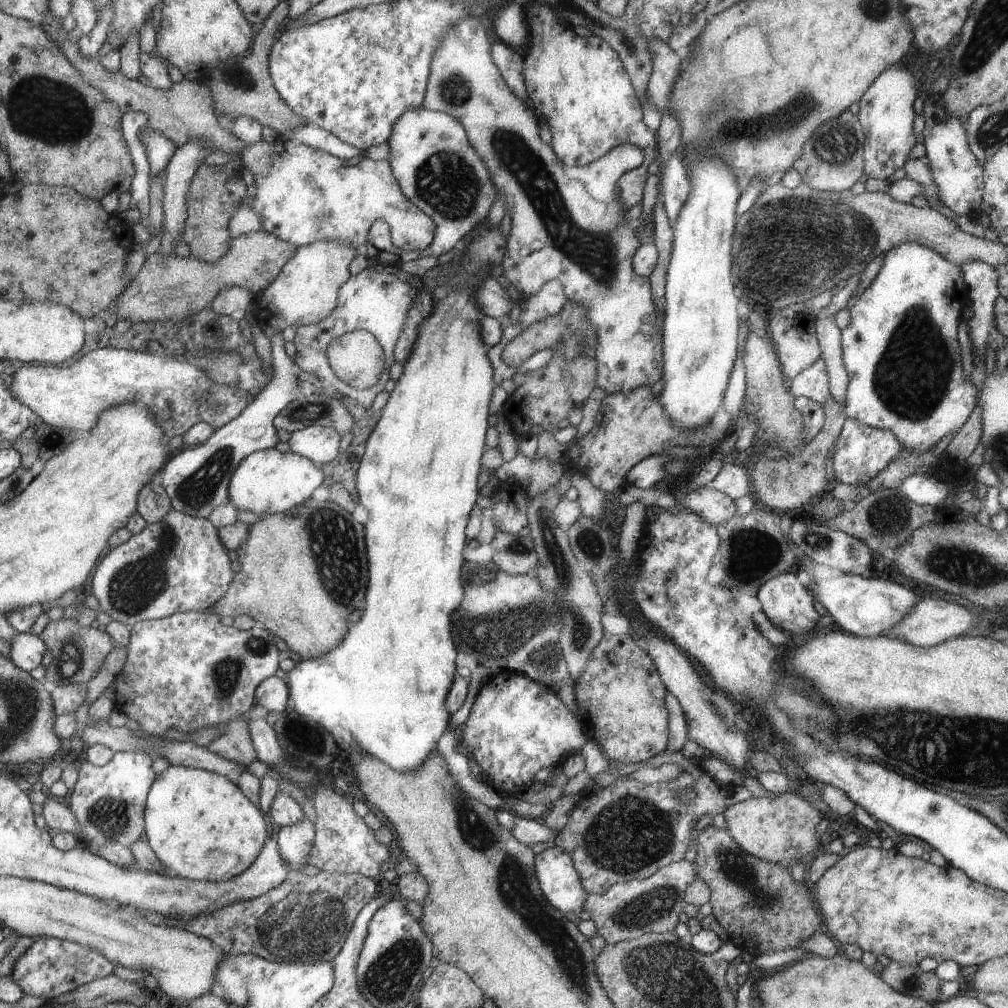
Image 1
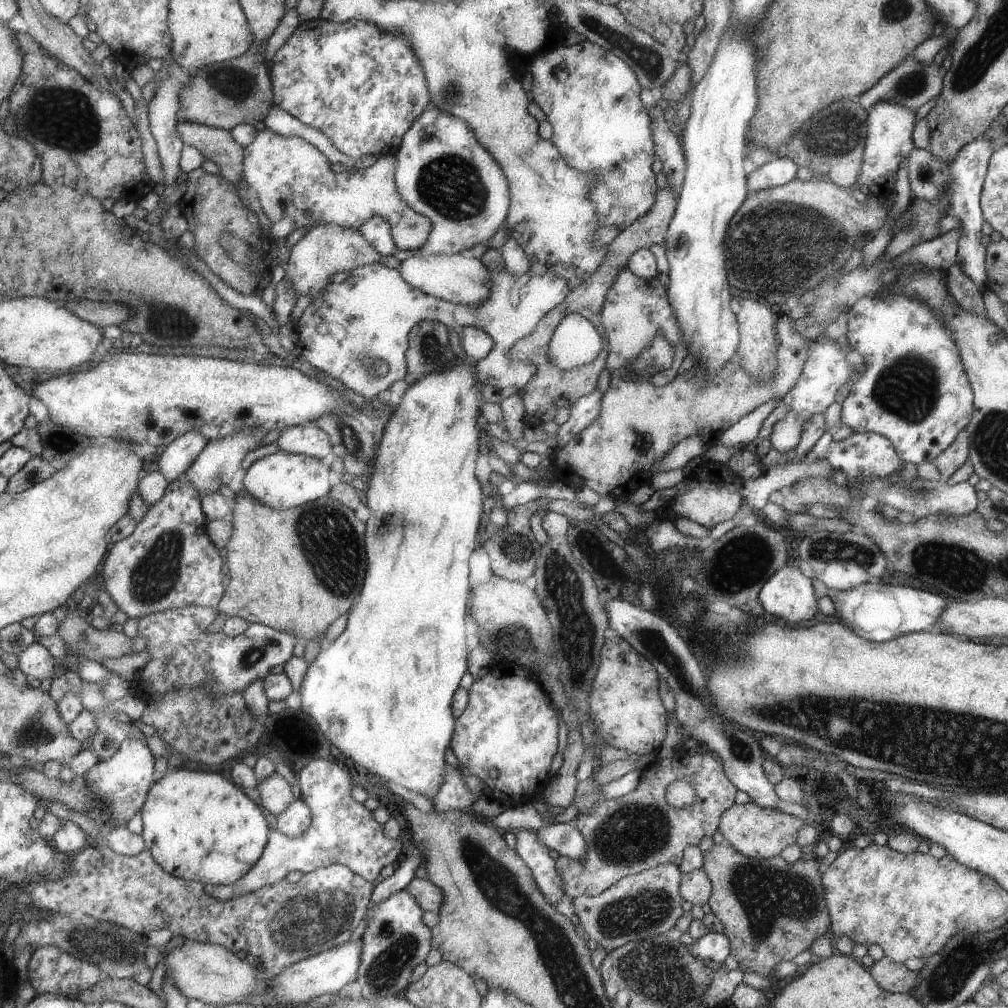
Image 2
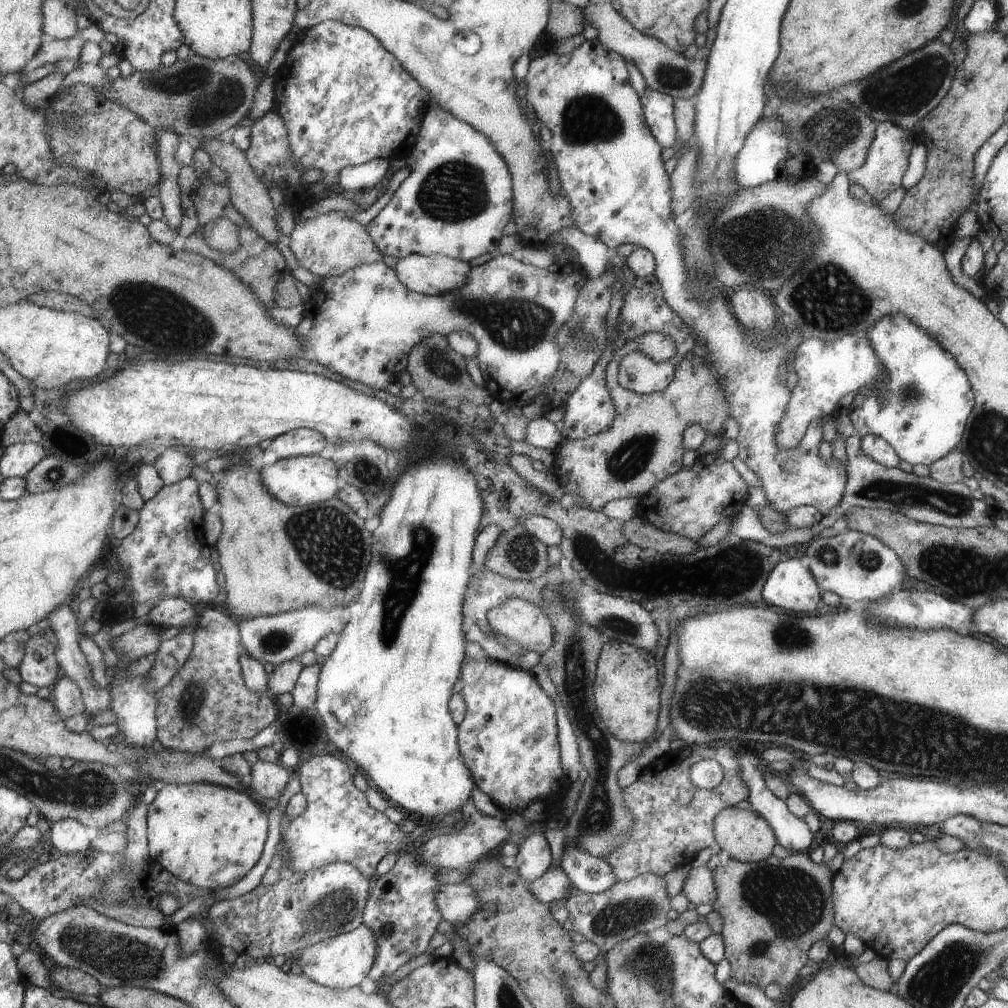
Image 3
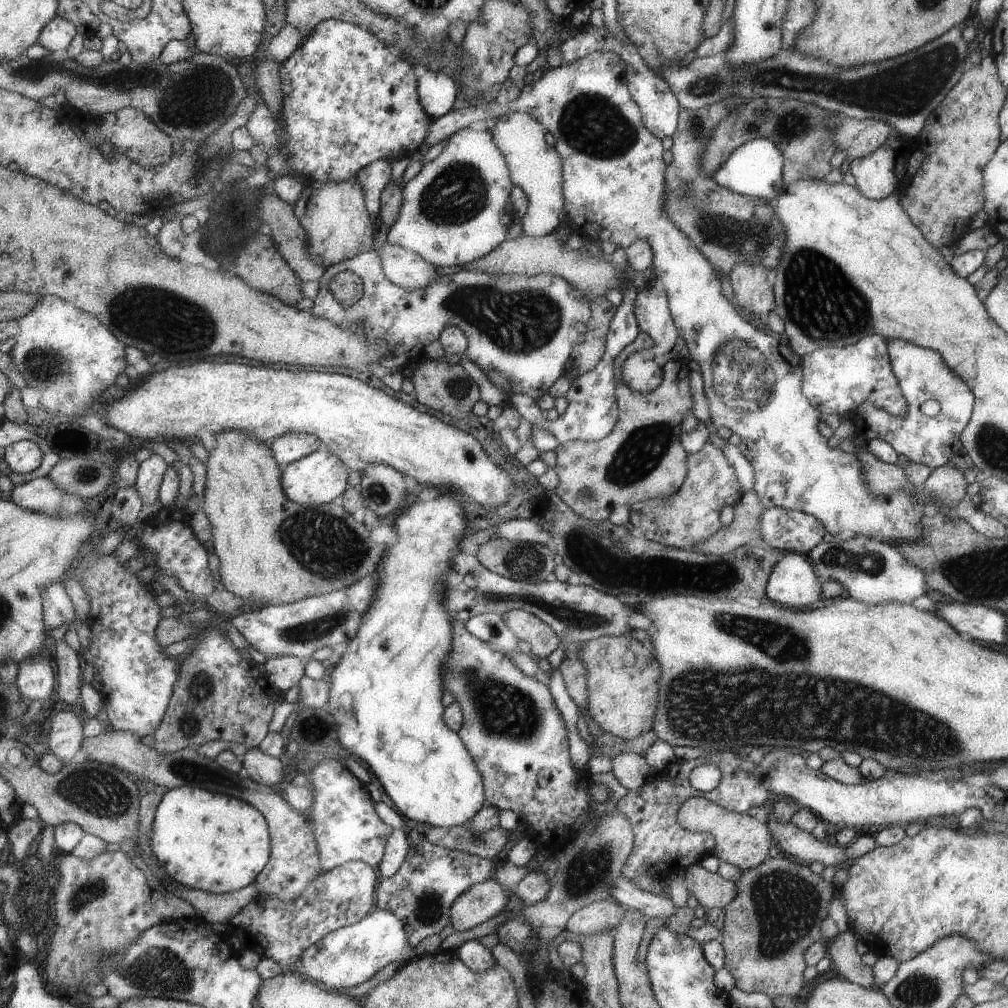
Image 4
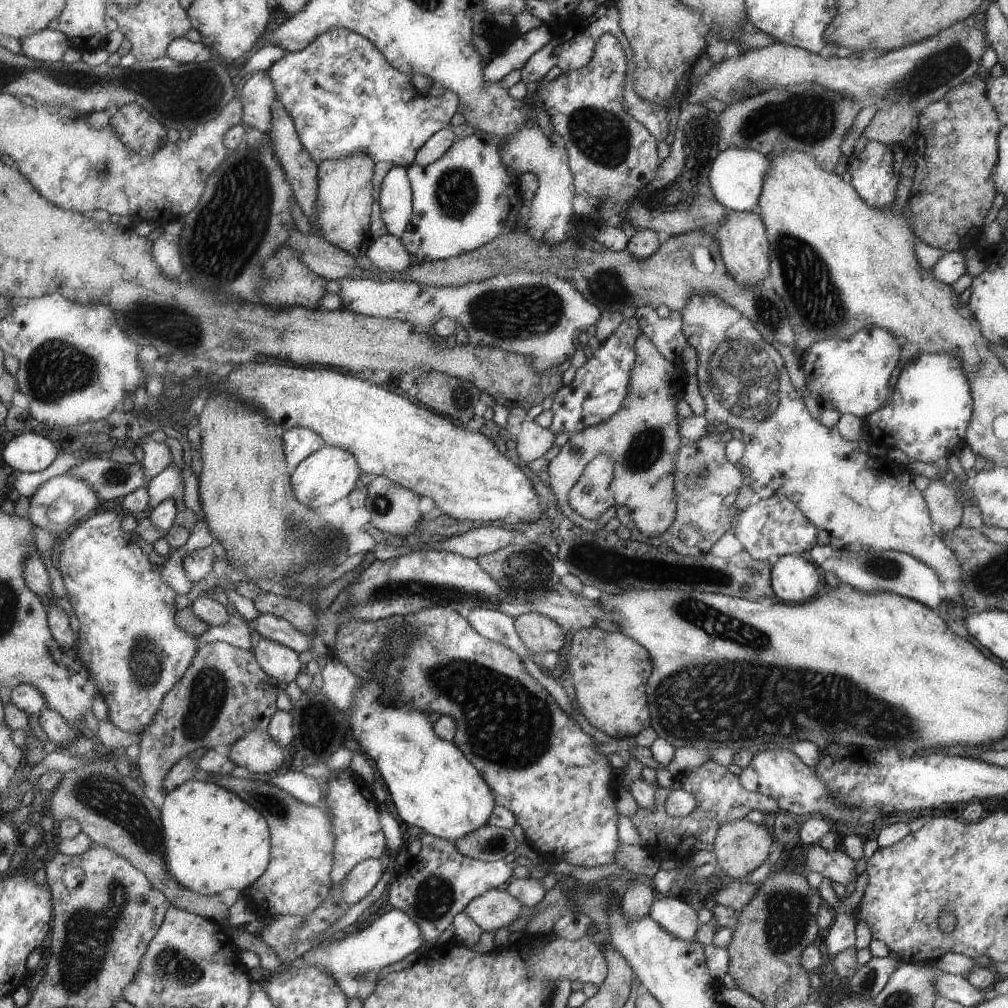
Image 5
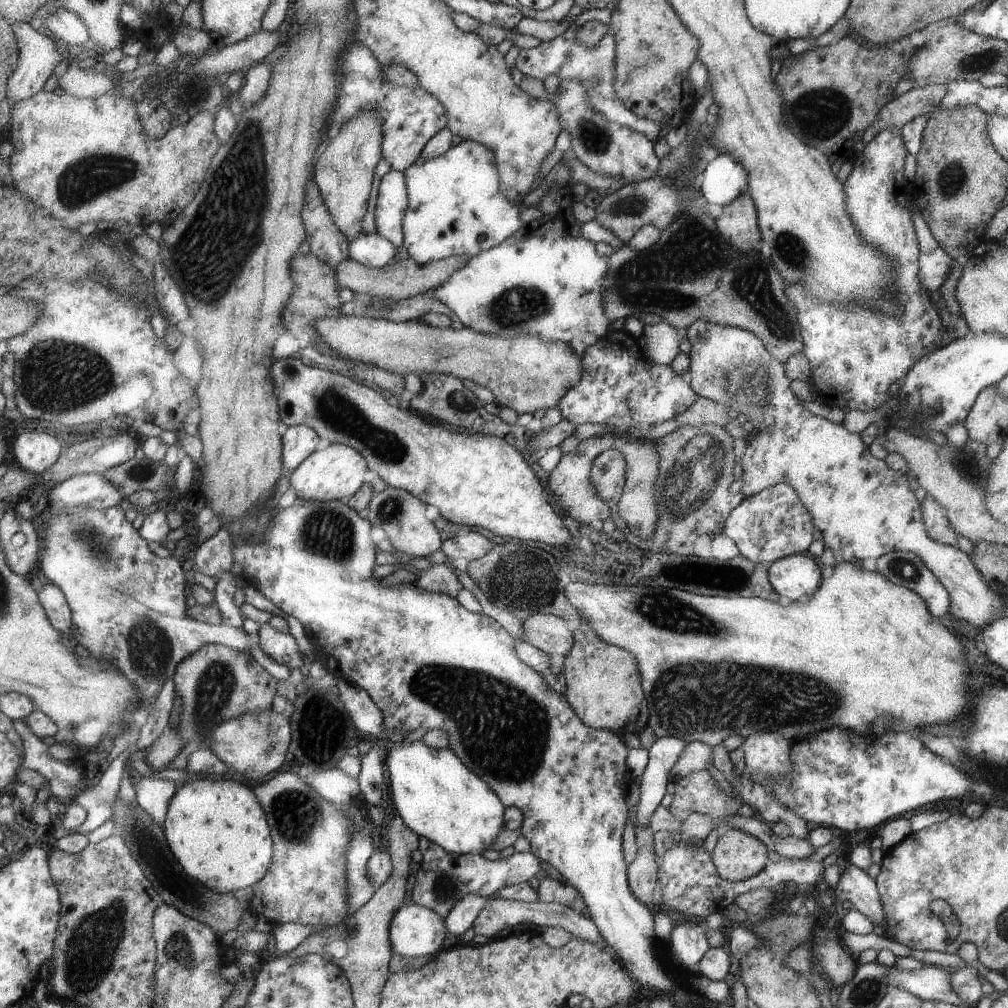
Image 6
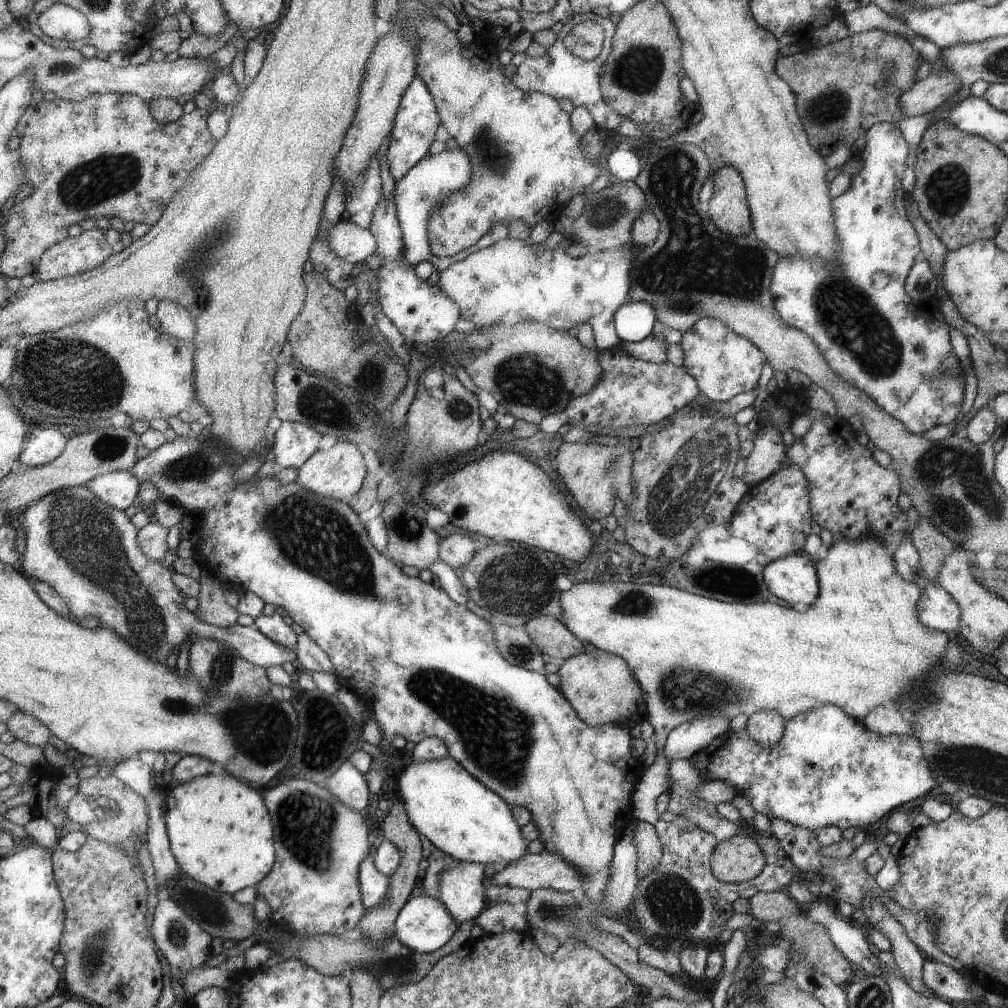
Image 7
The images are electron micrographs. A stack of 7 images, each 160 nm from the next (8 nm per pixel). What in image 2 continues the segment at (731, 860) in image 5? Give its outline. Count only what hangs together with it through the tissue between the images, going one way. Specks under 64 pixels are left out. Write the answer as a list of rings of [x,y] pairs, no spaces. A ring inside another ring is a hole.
[[[751,802],[733,803],[720,817],[719,831],[723,835],[724,843],[731,845],[736,851],[749,858],[764,859],[779,855],[785,846],[795,842],[796,834],[803,824],[805,820],[769,807]]]

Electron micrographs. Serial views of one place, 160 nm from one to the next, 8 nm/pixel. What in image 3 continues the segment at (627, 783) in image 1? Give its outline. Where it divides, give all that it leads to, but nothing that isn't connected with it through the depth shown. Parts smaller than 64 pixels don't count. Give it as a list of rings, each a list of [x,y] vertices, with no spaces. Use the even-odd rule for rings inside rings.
[[[686,744],[677,753],[673,753],[673,757],[669,756],[668,760],[667,758],[667,754],[661,757],[661,762],[665,763],[657,766],[657,769],[643,768],[643,774],[639,774],[635,782],[621,789],[622,801],[630,813],[632,825],[626,837],[615,848],[611,849],[611,846],[606,846],[599,852],[599,856],[611,867],[611,872],[617,881],[626,881],[643,873],[663,876],[681,864],[689,863],[689,860],[697,856],[699,850],[708,847],[713,842],[712,820],[717,812],[748,797],[747,785],[740,777],[738,758],[734,750],[729,747]],[[701,759],[713,759],[723,769],[721,782],[709,790],[697,788],[690,779],[689,767]],[[556,865],[553,868],[548,868],[540,877],[527,885],[539,902],[549,903],[553,900],[565,899],[573,884],[560,865]]]

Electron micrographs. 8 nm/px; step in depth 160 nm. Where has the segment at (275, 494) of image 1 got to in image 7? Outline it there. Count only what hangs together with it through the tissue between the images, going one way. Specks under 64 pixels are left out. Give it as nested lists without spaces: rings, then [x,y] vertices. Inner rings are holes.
[[[338,441],[330,449],[318,450],[299,469],[296,482],[305,490],[317,493],[324,497],[333,497],[339,500],[348,500],[363,486],[367,478],[367,464],[363,449],[355,443]]]

